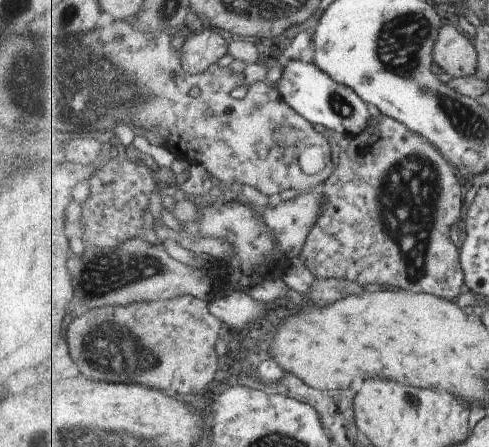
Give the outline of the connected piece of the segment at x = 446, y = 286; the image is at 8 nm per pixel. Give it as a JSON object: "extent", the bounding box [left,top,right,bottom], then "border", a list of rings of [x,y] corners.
{"extent":[300,110,466,301],"border":[[[378,110],[373,116],[373,120],[369,122],[367,130],[350,138],[349,146],[339,150],[339,158],[340,162],[333,174],[320,187],[323,194],[325,194],[325,202],[321,206],[319,220],[313,224],[313,228],[309,232],[308,242],[305,242],[300,254],[313,276],[319,280],[329,280],[329,278],[346,280],[350,283],[359,283],[361,286],[367,284],[377,284],[381,287],[388,285],[421,294],[434,294],[450,301],[455,301],[456,298],[459,298],[466,282],[461,258],[459,258],[459,248],[455,246],[455,241],[451,240],[451,226],[459,218],[463,218],[461,216],[463,214],[463,186],[461,186],[461,182],[457,178],[457,170],[453,168],[453,165],[436,149],[434,144],[431,144],[431,142],[411,129],[407,130],[404,124],[383,115]]]}

